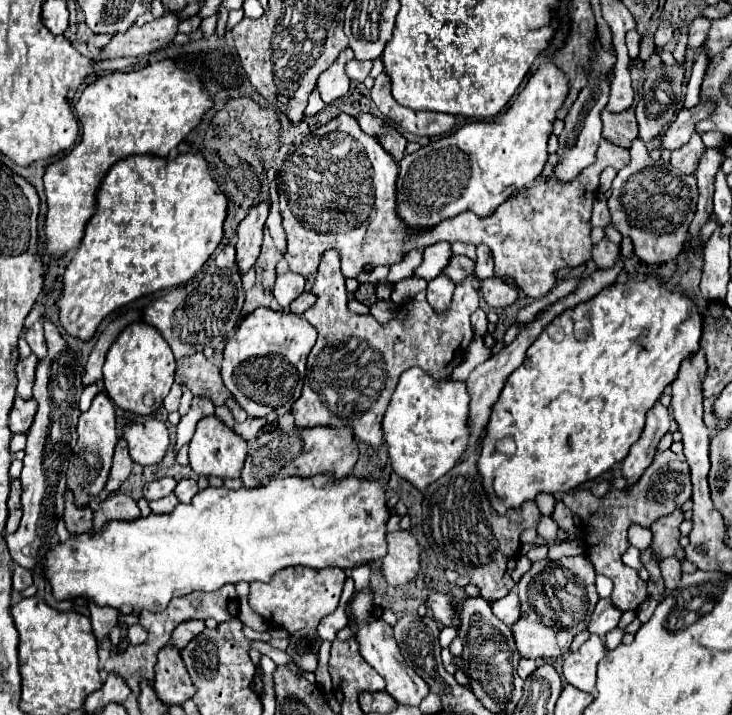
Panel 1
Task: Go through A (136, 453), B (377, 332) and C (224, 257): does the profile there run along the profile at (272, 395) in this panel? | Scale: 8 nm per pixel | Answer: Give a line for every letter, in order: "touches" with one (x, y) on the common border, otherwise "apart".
A: apart
B: touches (307, 358)
C: apart

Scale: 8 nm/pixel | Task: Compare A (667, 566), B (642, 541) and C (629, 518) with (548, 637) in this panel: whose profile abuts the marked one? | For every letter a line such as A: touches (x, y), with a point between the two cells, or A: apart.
A: apart
B: apart
C: touches (591, 562)

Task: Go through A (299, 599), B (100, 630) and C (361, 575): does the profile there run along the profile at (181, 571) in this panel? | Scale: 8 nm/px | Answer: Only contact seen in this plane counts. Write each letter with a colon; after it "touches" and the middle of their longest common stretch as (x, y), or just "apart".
A: touches (295, 566)
B: touches (103, 604)
C: touches (360, 565)

